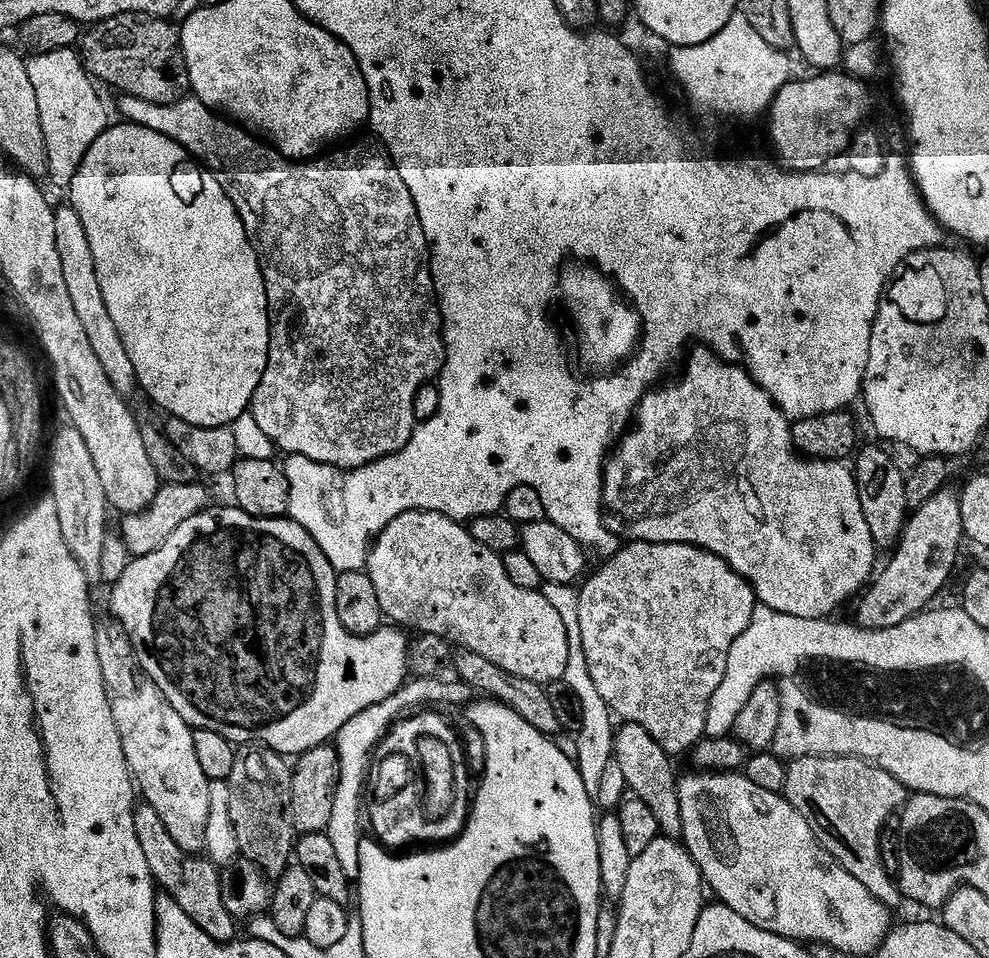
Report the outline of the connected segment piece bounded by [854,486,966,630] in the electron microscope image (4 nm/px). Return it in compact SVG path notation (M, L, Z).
M948 486L941 488L938 494L934 494L934 498L930 498L930 502L926 502L926 506L915 509L915 511L909 515L904 526L904 534L900 537L898 543L895 545L894 551L891 553L891 555L893 554L892 561L890 561L885 568L883 565L883 567L881 567L879 571L875 573L874 579L867 585L866 591L863 593L863 595L859 597L858 602L860 602L860 605L857 606L856 617L854 617L855 623L859 625L859 627L869 628L870 630L886 630L887 628L898 626L902 622L909 620L912 616L919 616L921 612L925 611L925 609L931 605L928 603L930 603L931 600L934 599L935 596L947 586L948 579L951 578L952 571L954 571L956 568L956 559L958 559L960 556L960 543L965 543L966 540L964 535L964 527L962 526L960 498L955 491L951 492L950 489L951 487Z

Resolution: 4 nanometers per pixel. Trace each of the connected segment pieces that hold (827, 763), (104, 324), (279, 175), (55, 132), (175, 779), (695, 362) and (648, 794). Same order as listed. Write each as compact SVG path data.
M807 756L801 760L791 761L787 765L783 795L806 818L810 830L818 838L818 842L831 856L846 869L878 902L882 902L890 910L895 909L895 904L902 900L899 883L888 873L884 865L884 852L880 849L880 835L888 824L888 819L895 817L910 799L910 793L894 774L886 769L879 768L876 764L867 764L857 756Z
M70 206L57 207L54 211L54 239L58 241L58 259L62 262L62 274L66 274L66 290L70 293L70 302L86 329L86 338L90 346L94 346L94 354L98 362L102 362L102 370L106 370L106 378L125 398L132 398L138 392L134 365L130 362L130 354L126 354L126 346L122 346L122 337L114 327L110 318L110 310L106 310L106 302L102 299L102 286L98 286L98 274L94 270L94 254L90 251L90 238L86 238L86 229L82 227L82 218L78 218L78 210Z
M121 95L119 99L120 112L124 115L121 117L127 123L146 126L146 130L154 130L154 134L162 134L178 142L178 146L188 151L193 160L212 172L214 178L218 178L222 190L226 190L230 202L234 202L246 226L246 234L260 259L268 299L268 322L272 325L268 365L262 374L262 382L258 382L258 390L254 394L250 409L254 422L258 422L258 427L265 432L266 438L273 440L277 449L288 456L305 456L319 464L329 464L345 470L373 464L375 460L381 460L402 450L402 446L410 442L418 423L414 414L414 398L418 390L423 384L435 381L444 368L444 324L440 320L440 301L436 299L432 258L426 234L422 230L414 198L410 198L410 190L406 190L406 182L402 182L402 174L398 174L392 157L383 147L376 146L376 149L344 148L333 156L325 155L323 158L297 162L289 160L287 155L253 136L239 124L213 112L195 98L185 98L173 104L142 102L142 98L125 95Z
M67 48L32 56L28 69L38 98L38 114L42 114L42 134L46 134L47 179L64 190L71 189L74 174L78 174L78 166L82 166L82 158L86 158L90 146L94 146L110 126L108 108L100 97L101 89L84 69L79 51Z
M101 619L96 626L96 645L98 646L98 662L102 662L102 678L106 682L106 694L110 702L110 710L114 714L116 736L122 738L124 762L132 772L135 787L144 797L143 803L154 806L158 818L170 830L170 838L182 846L182 850L193 854L203 853L204 847L210 844L208 839L208 823L210 822L210 786L212 781L206 778L202 766L198 762L194 750L192 727L184 721L182 714L170 706L170 702L158 690L158 686L136 661L136 651L132 649L130 638L125 634L122 625L115 619Z
M703 346L693 347L687 353L687 360L688 365L677 380L669 379L663 386L657 386L644 395L636 407L630 430L620 437L604 465L604 511L608 531L628 542L689 544L701 548L722 558L743 576L763 607L778 610L778 614L790 614L794 618L823 620L831 617L835 608L846 603L851 596L857 597L865 591L878 568L878 546L870 534L870 526L866 526L866 514L862 514L862 498L858 498L853 469L839 460L810 460L800 455L792 441L792 424L788 417L741 365L729 364L721 356L715 356L712 349Z
M627 722L619 725L616 732L616 764L620 767L620 776L628 783L627 787L650 810L654 818L658 818L660 835L669 840L680 840L684 835L682 830L682 802L678 802L678 772L672 769L673 757L669 756L654 738L650 738L650 730L642 730L642 726Z

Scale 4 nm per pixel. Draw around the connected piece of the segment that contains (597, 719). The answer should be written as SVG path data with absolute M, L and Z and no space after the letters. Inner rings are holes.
M570 584L543 585L542 591L546 602L558 610L562 623L566 625L566 638L570 638L570 662L566 662L566 674L563 683L568 684L570 691L576 695L580 703L580 737L576 740L574 759L576 768L582 774L582 782L586 782L586 790L594 798L599 797L600 787L604 784L604 712L606 705L602 694L594 686L594 678L590 678L590 666L586 666L586 650L582 650L582 626L578 626L578 602L580 593Z

